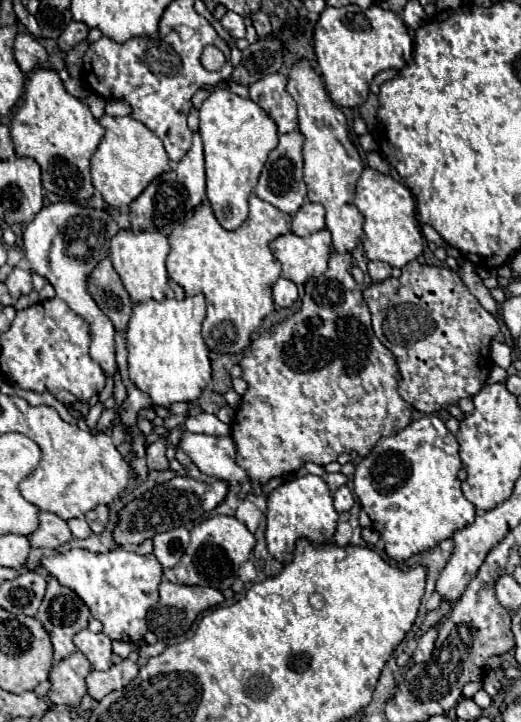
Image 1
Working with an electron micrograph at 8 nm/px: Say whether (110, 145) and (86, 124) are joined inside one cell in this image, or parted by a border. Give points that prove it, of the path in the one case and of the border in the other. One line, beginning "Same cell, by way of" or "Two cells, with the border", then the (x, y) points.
Two cells, with the border (96, 193), (92, 183), (91, 158), (105, 133), (105, 129), (100, 125), (99, 120)

